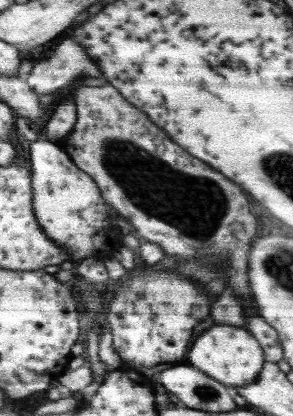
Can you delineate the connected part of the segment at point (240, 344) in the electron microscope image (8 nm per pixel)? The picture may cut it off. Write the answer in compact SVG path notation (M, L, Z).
M219 326L205 330L191 346L191 364L195 368L203 370L207 376L215 376L221 384L227 386L248 386L257 374L261 372L265 360L263 360L263 350L257 342L257 338L243 327Z

